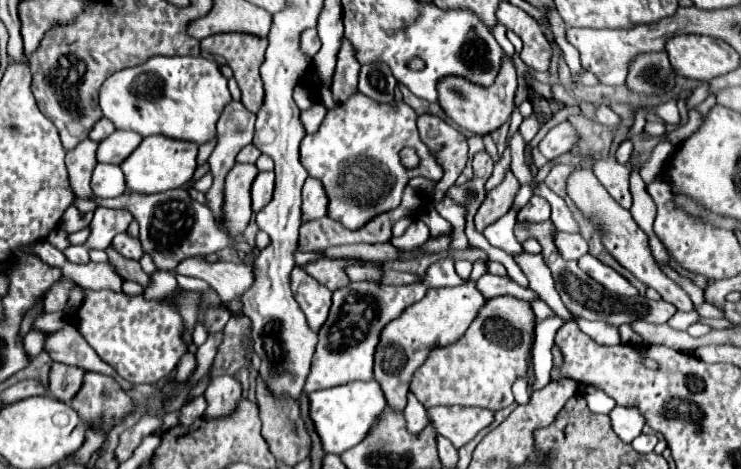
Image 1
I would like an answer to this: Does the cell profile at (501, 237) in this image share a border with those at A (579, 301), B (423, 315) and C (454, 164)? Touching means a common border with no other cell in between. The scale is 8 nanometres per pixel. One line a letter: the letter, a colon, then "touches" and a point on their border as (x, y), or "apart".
A: touches (514, 233)
B: apart
C: apart

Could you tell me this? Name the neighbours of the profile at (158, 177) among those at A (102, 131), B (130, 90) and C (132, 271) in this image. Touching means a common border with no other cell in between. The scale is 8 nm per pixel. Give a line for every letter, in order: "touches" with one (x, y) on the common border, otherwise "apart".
A: apart
B: touches (172, 137)
C: apart

